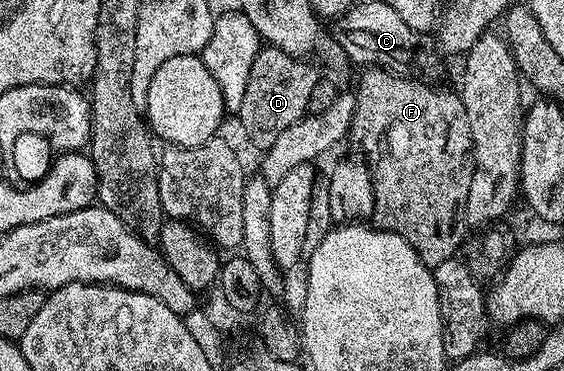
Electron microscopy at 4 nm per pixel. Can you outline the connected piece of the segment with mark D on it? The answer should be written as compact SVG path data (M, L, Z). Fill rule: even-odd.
M268 45L262 46L251 65L251 77L247 77L247 89L243 93L243 105L239 112L242 129L258 149L275 145L283 129L295 125L295 121L307 114L311 89L315 89L318 77L318 68L312 62L296 59Z

